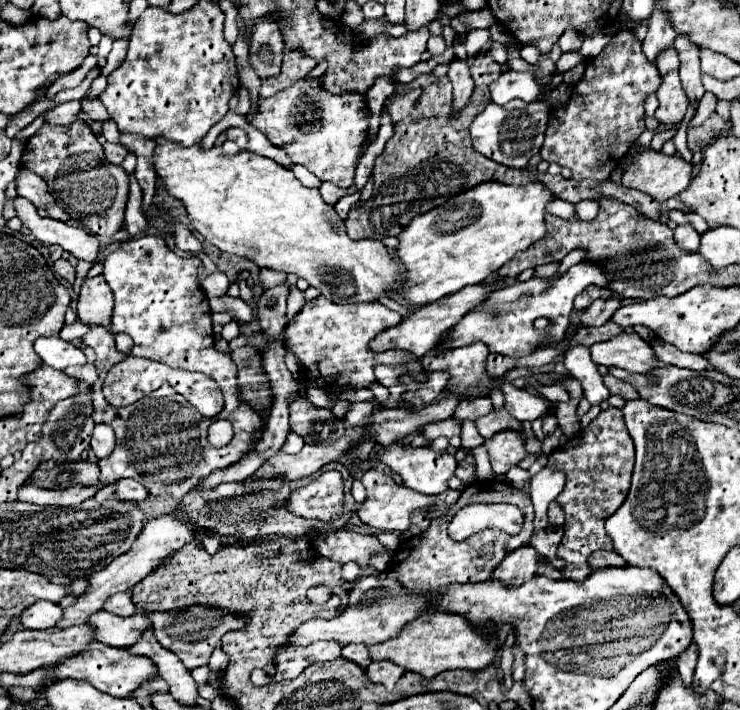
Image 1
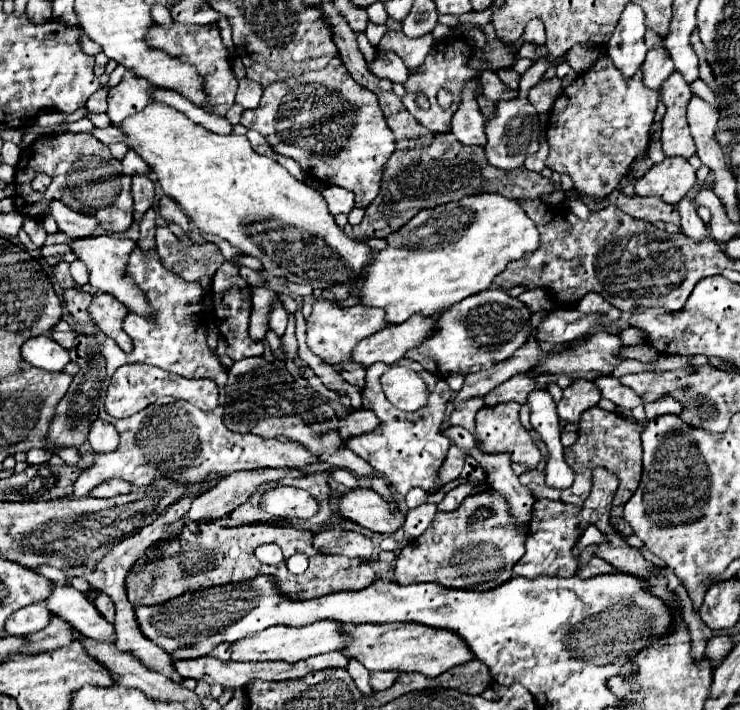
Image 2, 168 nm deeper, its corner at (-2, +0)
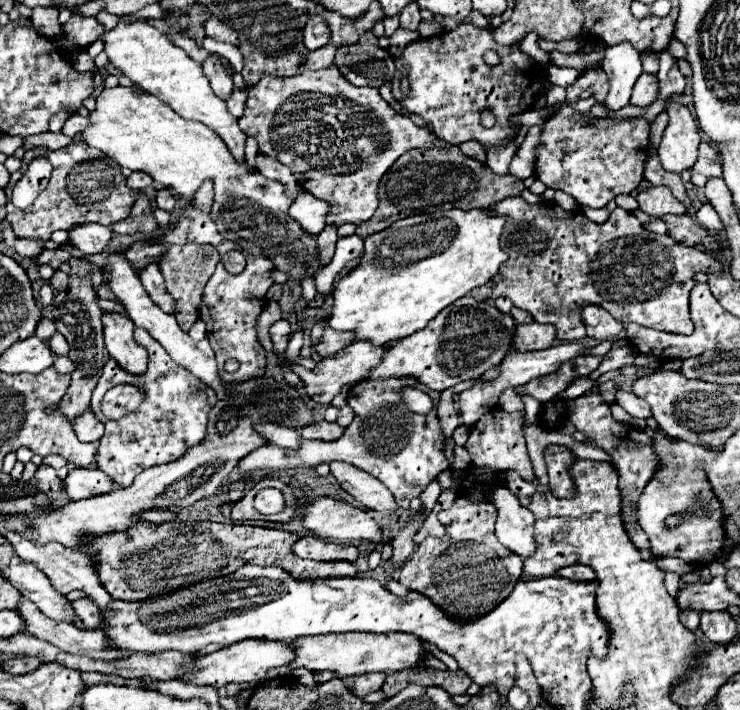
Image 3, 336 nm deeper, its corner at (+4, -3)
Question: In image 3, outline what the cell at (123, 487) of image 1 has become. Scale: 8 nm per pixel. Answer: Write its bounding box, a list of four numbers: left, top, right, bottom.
[64,467,114,499]

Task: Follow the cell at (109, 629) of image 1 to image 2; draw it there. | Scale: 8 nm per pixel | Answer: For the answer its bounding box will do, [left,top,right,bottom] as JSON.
[44,584,116,640]

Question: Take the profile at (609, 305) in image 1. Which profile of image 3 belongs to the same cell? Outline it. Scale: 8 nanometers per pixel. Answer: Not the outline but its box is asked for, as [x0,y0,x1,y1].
[512,323,556,351]

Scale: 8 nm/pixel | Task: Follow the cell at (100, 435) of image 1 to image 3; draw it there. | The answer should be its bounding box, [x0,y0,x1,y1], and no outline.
[74,411,104,443]

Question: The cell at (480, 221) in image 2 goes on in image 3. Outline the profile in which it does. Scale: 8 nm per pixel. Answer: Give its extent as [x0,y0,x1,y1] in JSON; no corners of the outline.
[330,209,508,345]

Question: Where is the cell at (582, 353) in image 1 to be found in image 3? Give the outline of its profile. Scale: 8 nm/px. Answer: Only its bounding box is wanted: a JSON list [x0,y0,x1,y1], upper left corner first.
[616,389,652,419]

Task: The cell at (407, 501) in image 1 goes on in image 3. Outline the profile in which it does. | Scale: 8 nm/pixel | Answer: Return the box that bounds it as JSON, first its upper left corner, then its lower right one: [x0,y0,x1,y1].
[304,497,382,541]

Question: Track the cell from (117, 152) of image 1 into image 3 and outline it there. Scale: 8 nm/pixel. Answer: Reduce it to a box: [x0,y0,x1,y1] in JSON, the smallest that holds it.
[126,171,152,191]

